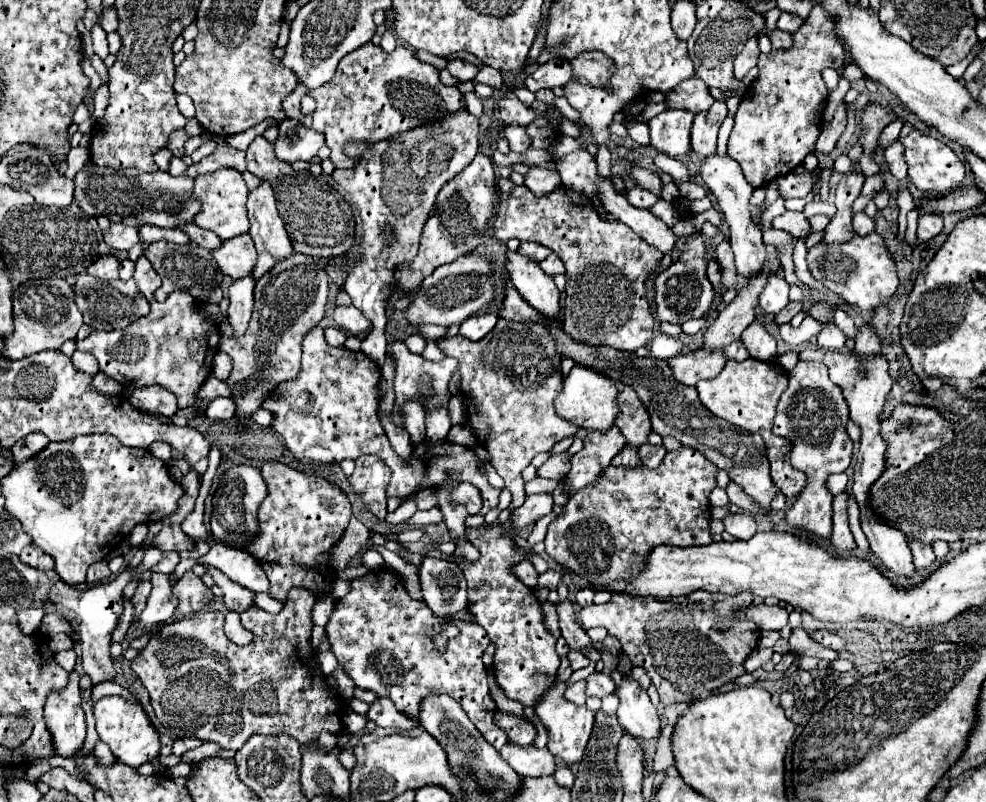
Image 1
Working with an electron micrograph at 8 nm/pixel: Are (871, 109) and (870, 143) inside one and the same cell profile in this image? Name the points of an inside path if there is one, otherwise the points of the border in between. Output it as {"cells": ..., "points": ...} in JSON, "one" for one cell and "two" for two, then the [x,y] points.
{"cells":"one","points":[[876,126]]}

